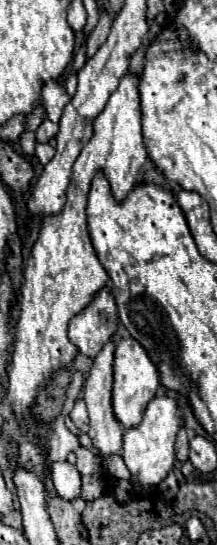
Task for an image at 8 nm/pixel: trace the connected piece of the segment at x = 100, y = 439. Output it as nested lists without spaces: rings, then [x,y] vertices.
[[[116,332],[112,336],[112,342],[108,342],[108,346],[104,346],[104,350],[100,350],[100,354],[96,354],[94,364],[90,368],[90,374],[84,382],[84,400],[88,406],[88,414],[90,414],[90,430],[88,436],[92,438],[94,446],[100,450],[102,456],[108,454],[116,454],[122,448],[122,434],[124,434],[124,426],[118,422],[118,418],[114,416],[112,410],[112,364],[114,364],[114,348],[118,342],[120,334]]]

